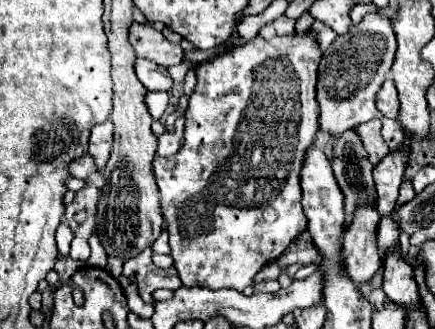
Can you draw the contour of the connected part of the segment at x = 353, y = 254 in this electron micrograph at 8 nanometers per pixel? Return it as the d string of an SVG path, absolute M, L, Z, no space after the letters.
M361 206L361 210L353 214L353 222L349 222L347 232L343 234L341 262L345 274L355 284L371 280L381 266L381 254L377 250L377 242L373 242L377 218L381 216L375 212L375 206Z

